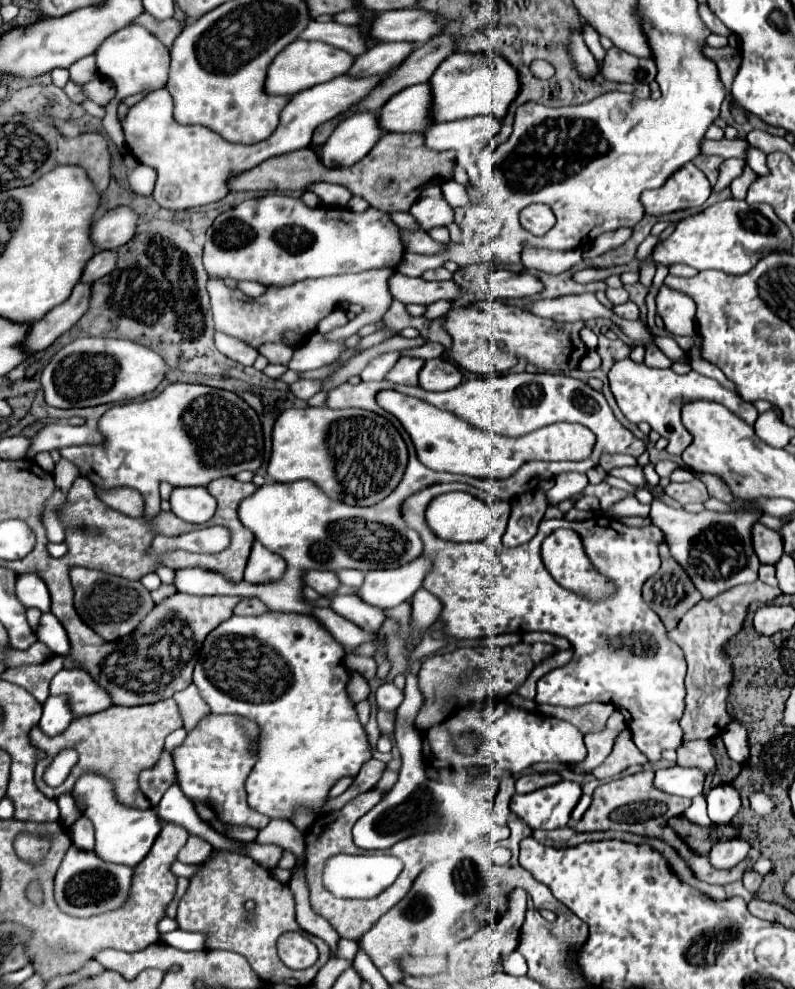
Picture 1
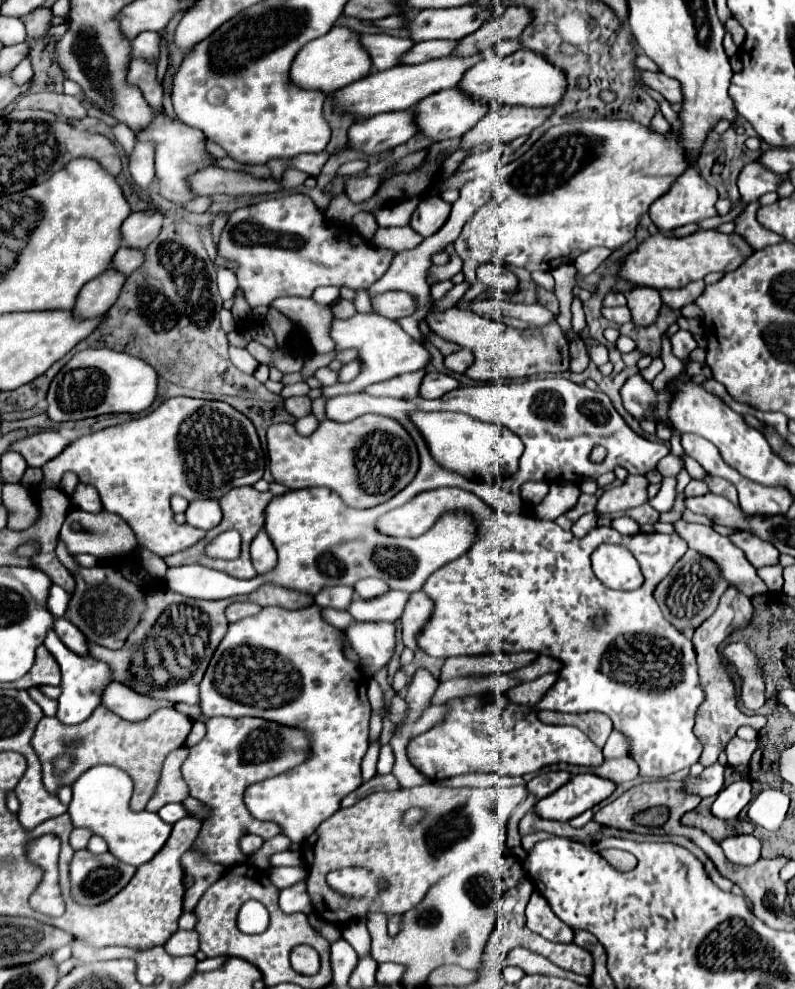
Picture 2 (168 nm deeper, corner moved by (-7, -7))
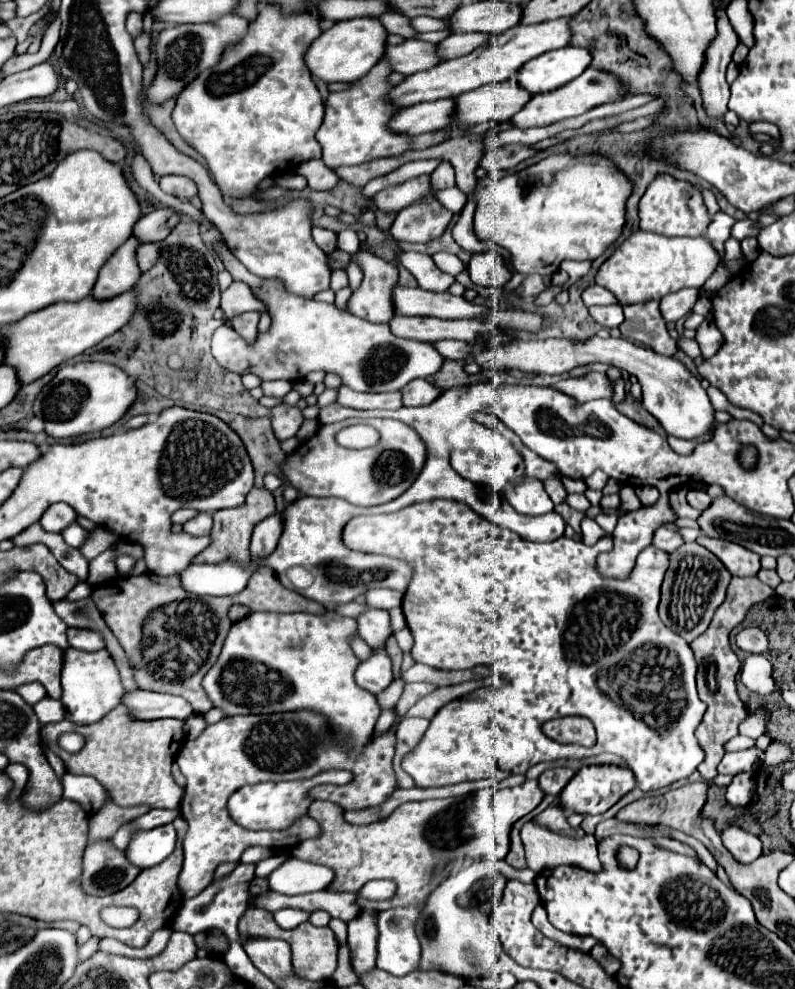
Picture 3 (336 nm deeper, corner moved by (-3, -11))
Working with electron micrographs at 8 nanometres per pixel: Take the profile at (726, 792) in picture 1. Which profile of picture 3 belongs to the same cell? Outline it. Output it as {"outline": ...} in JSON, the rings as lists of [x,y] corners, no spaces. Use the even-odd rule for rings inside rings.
{"outline":[[[736,773],[728,785],[726,799],[730,805],[748,805],[756,791],[756,783],[750,773]]]}

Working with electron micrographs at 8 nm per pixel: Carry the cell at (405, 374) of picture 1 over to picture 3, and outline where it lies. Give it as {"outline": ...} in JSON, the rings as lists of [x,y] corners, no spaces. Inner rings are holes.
{"outline":[[[348,387],[338,389],[338,399],[340,405],[352,407],[352,409],[400,409],[402,399],[400,391],[392,393],[358,393]]]}

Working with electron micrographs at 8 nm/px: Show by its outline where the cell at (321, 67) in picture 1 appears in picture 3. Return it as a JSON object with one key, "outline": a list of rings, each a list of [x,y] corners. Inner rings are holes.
{"outline":[[[348,19],[348,21],[338,21],[334,27],[324,31],[308,49],[306,53],[306,65],[312,75],[320,77],[326,83],[334,81],[358,81],[364,77],[384,55],[386,51],[386,37],[388,31],[378,19]]]}

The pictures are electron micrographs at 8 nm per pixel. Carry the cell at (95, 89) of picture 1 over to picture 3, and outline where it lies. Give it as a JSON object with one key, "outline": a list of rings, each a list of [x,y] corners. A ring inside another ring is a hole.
{"outline":[[[142,29],[142,31],[138,33],[138,37],[134,39],[134,45],[136,45],[136,51],[138,51],[140,61],[146,63],[148,57],[150,57],[150,35],[148,35],[144,29]]]}

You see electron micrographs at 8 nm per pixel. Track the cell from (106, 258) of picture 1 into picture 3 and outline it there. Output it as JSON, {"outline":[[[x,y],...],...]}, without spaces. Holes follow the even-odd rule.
{"outline":[[[142,243],[138,247],[138,265],[142,271],[148,271],[156,265],[158,259],[158,243]]]}

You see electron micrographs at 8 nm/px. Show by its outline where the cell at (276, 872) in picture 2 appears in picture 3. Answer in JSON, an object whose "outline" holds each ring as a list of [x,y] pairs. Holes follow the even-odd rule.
{"outline":[[[296,857],[286,859],[278,869],[268,875],[270,891],[282,895],[302,895],[322,891],[332,881],[332,869],[316,863],[308,863]]]}

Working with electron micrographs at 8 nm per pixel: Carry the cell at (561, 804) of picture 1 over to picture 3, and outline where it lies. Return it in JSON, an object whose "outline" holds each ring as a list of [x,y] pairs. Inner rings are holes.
{"outline":[[[584,765],[560,793],[560,805],[570,813],[598,815],[616,805],[628,791],[636,787],[636,779],[628,767],[622,765]]]}

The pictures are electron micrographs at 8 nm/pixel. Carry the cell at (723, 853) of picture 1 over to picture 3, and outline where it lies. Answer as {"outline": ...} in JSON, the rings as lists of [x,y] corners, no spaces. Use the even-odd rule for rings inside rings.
{"outline":[[[732,825],[722,831],[724,847],[740,861],[740,863],[752,863],[762,855],[762,841],[758,835],[752,835],[744,831],[738,825]]]}

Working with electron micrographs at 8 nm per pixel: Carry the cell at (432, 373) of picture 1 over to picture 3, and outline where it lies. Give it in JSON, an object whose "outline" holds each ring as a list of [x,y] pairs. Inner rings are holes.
{"outline":[[[414,379],[406,387],[402,387],[402,403],[406,407],[416,407],[416,405],[428,405],[432,403],[440,391],[430,385],[426,379]]]}

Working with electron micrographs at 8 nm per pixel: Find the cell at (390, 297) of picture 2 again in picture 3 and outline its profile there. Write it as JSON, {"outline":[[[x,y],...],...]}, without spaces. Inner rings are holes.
{"outline":[[[366,251],[356,253],[354,259],[364,269],[364,281],[348,299],[346,311],[370,323],[388,323],[394,317],[392,287],[398,277],[392,271],[398,271],[396,265],[386,263]]]}

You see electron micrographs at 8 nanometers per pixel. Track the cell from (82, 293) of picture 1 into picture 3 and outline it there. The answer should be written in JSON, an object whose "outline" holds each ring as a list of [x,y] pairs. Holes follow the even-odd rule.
{"outline":[[[132,235],[114,251],[114,255],[100,269],[98,281],[92,289],[92,297],[110,299],[112,295],[130,291],[136,285],[136,279],[142,275],[138,261],[136,261],[138,245],[140,241]]]}

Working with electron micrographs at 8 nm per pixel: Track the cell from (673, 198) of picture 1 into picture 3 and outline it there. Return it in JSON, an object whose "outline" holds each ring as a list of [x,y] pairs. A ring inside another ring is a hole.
{"outline":[[[660,175],[648,185],[646,193],[640,199],[638,217],[640,229],[668,237],[698,237],[704,235],[706,227],[710,225],[710,215],[704,205],[700,189],[690,185],[688,181],[676,181],[670,175]]]}

